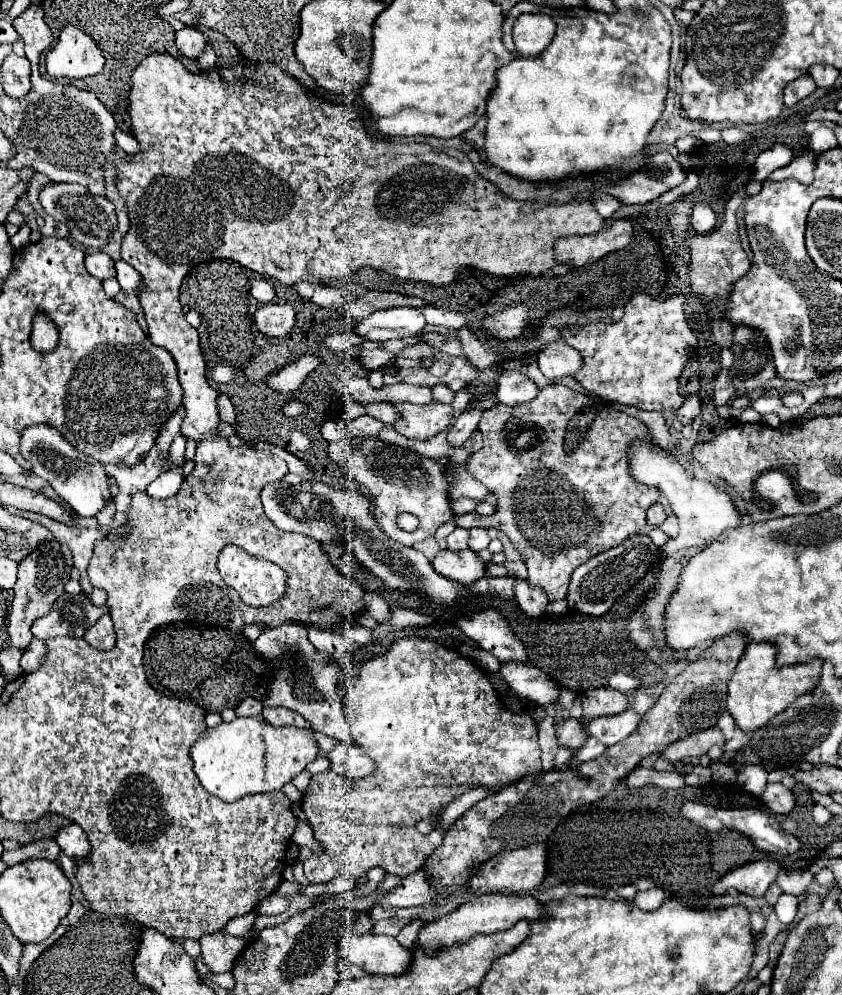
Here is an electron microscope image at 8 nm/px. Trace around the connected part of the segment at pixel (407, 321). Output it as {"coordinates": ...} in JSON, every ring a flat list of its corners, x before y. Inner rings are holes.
{"coordinates":[[390,308,374,312,370,318,358,322,356,332,366,340,394,340,418,336,426,326,420,308]]}

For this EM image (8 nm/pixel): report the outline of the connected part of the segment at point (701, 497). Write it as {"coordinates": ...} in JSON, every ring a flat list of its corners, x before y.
{"coordinates":[[634,440,628,446,628,464,630,464,632,480,636,480,636,484,654,486,662,490,672,512,680,520,680,534,661,546,666,556,672,556,680,548,688,548,688,552,692,552,694,556,696,552,704,550,708,542,716,540,716,536,720,536,728,526,734,526,734,528,740,526,742,514,734,506,732,496,708,478,690,476,688,470,660,444,646,442,646,440]]}

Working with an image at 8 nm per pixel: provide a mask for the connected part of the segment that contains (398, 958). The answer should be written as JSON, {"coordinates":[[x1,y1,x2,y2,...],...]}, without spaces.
{"coordinates":[[342,934,338,954,370,974,400,976,412,962,412,952,404,950,394,936]]}

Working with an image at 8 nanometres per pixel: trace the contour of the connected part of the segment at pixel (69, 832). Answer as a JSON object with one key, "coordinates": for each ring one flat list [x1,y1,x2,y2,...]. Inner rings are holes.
{"coordinates":[[76,824,60,828,56,842,74,860,88,860,88,856,90,856,90,842]]}

